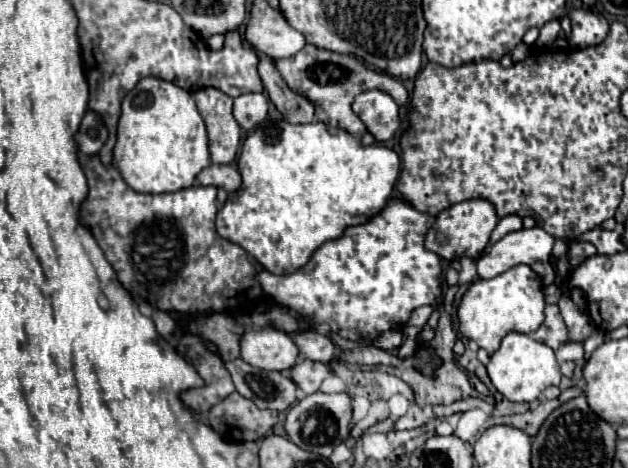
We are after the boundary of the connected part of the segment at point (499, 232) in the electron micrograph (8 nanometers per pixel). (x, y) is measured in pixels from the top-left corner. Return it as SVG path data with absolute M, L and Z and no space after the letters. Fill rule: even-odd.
M511 214L511 216L505 216L505 218L501 218L501 220L499 220L499 224L495 226L493 234L491 234L491 240L489 240L489 244L495 244L495 242L497 242L497 240L501 240L505 234L509 234L509 232L515 232L515 230L519 230L519 228L521 228L521 218L519 218L519 216Z

